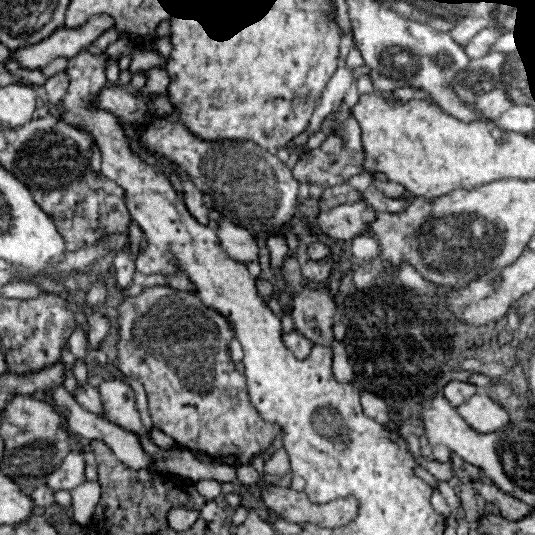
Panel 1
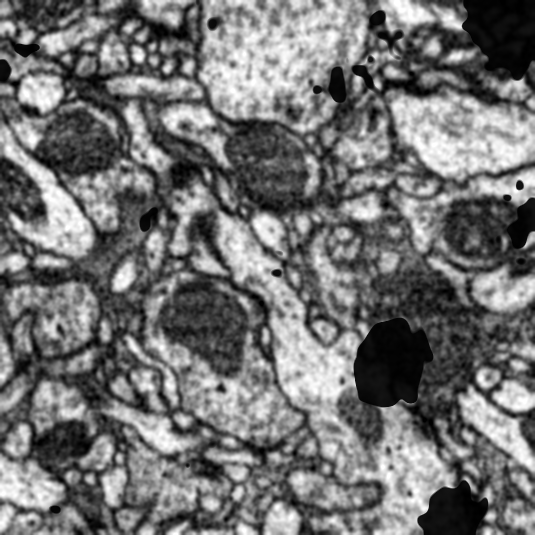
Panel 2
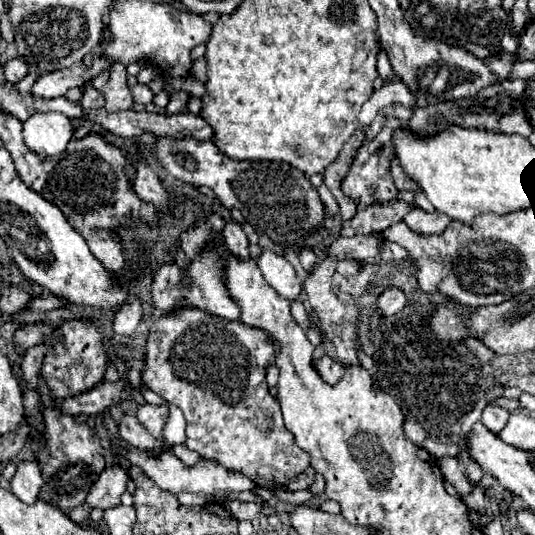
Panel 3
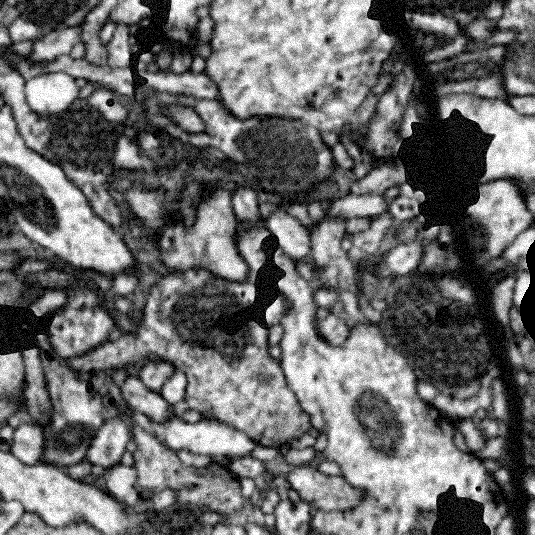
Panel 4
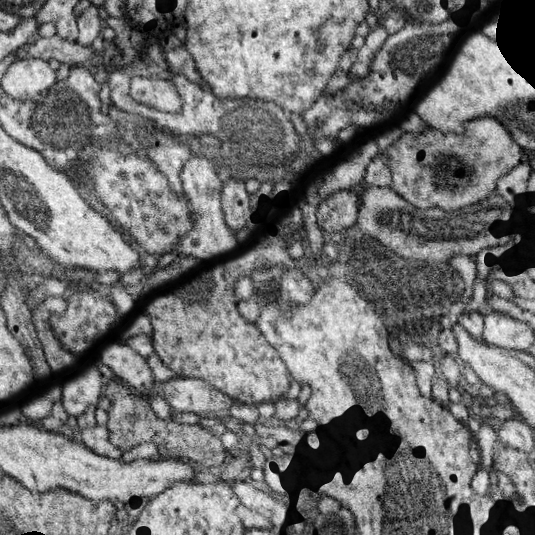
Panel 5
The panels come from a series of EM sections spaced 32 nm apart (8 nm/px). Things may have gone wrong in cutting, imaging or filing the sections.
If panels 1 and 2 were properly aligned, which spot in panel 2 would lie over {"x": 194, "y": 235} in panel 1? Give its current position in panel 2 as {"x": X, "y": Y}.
{"x": 222, "y": 219}

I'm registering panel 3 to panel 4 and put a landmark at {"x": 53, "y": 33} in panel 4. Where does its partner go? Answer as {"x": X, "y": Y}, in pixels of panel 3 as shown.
{"x": 49, "y": 74}

